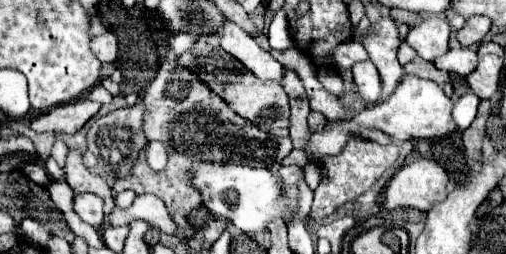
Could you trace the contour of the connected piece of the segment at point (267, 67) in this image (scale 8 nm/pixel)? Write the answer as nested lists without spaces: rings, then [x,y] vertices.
[[[226,20],[222,26],[222,48],[242,60],[250,72],[262,80],[282,80],[284,66],[266,50],[262,50],[256,40],[244,32],[232,20]]]

